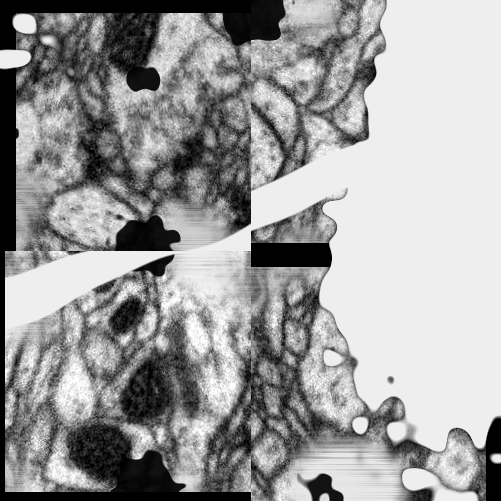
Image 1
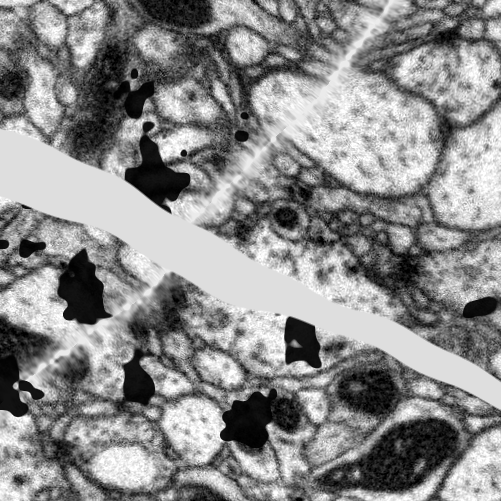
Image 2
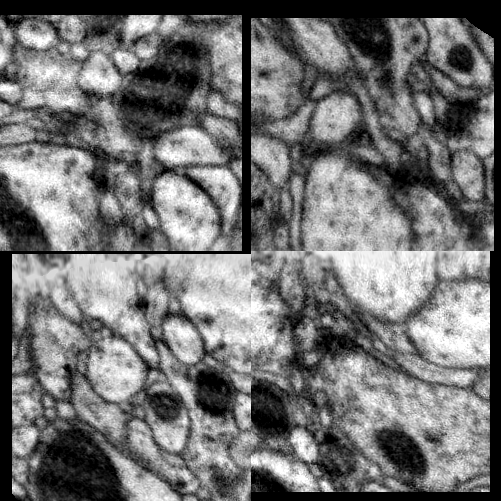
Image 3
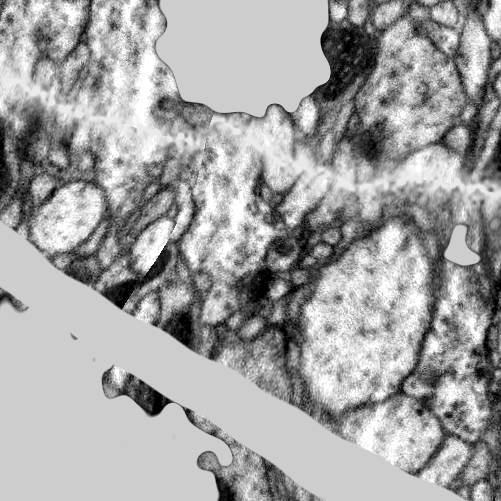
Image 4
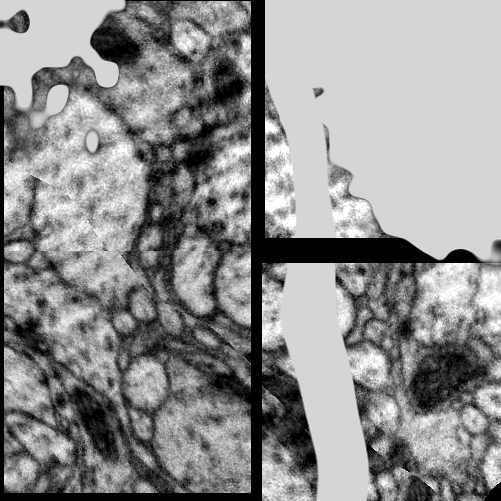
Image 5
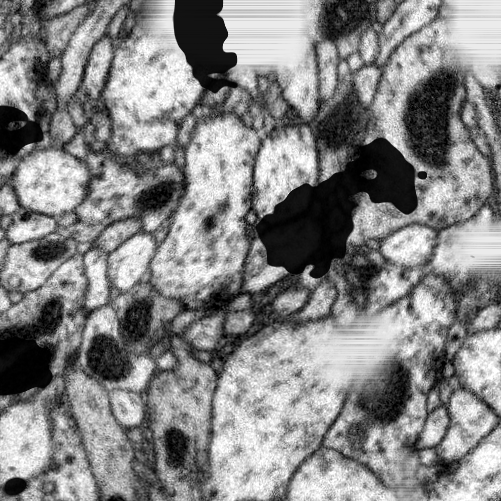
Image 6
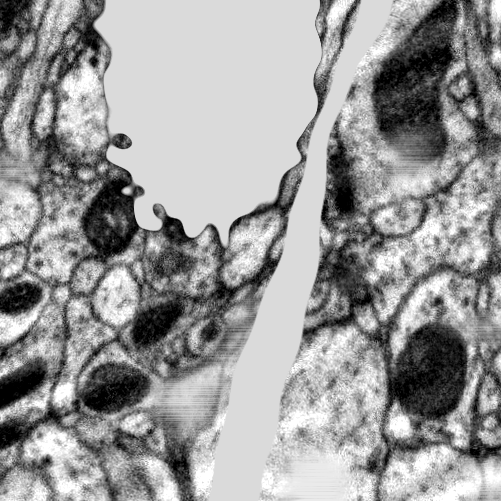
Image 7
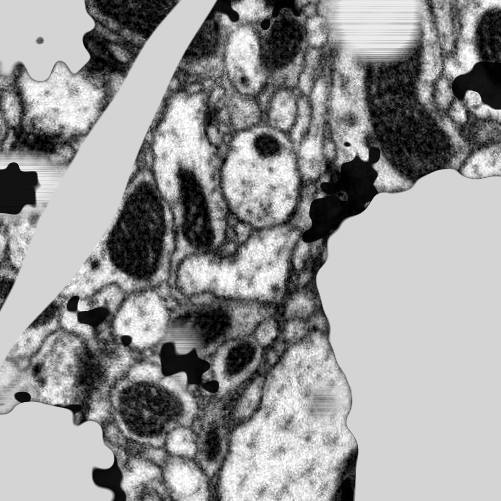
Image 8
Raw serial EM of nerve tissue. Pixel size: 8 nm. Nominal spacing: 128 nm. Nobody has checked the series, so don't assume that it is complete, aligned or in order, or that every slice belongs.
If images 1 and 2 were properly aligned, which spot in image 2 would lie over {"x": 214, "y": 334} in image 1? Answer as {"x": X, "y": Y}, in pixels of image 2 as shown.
{"x": 337, "y": 294}

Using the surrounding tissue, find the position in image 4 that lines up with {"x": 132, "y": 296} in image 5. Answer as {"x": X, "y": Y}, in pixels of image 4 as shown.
{"x": 377, "y": 248}

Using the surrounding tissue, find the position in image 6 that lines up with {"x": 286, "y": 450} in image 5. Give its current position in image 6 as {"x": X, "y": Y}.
{"x": 377, "y": 124}

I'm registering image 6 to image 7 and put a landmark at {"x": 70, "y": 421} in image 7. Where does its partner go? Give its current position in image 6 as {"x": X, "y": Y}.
{"x": 68, "y": 387}

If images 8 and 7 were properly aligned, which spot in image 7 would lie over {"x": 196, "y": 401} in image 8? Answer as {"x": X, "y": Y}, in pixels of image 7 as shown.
{"x": 156, "y": 382}

